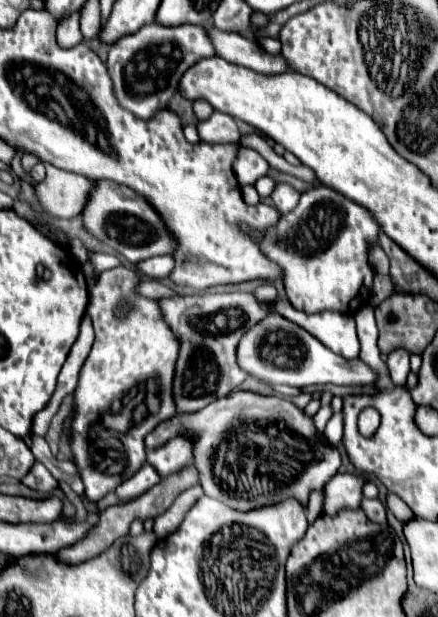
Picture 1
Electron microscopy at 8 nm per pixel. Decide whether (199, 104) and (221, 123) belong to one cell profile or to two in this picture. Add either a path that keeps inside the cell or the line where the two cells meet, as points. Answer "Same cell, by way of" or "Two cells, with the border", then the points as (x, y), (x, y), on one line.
Two cells, with the border (198, 122), (209, 119), (215, 110)

